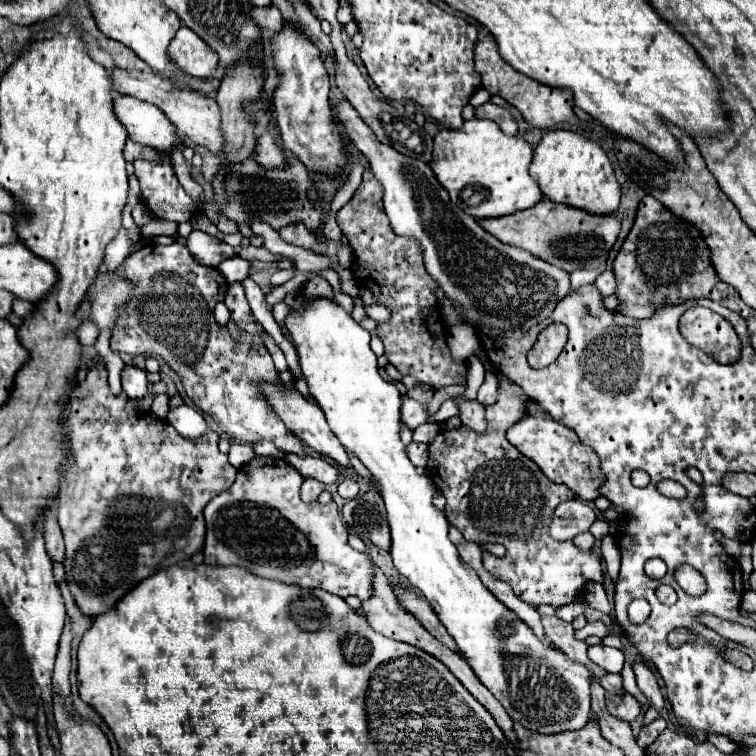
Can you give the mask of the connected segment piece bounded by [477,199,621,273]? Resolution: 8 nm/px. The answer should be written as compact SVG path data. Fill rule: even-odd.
M543 199L535 207L529 207L525 211L493 219L477 219L477 223L487 233L501 239L505 245L525 249L547 263L565 269L567 273L575 269L597 269L599 265L603 265L621 231L621 221L617 213L595 215L577 207L553 203L549 199Z

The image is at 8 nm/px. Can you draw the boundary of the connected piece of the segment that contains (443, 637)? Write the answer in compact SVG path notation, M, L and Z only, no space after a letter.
M399 591L399 599L401 599L401 605L403 605L409 613L413 613L413 615L417 617L417 621L419 621L435 639L439 639L445 647L449 647L449 649L453 649L453 651L459 653L459 649L457 649L453 637L449 637L447 629L441 625L441 621L439 621L437 615L433 613L431 605L429 605L423 597L419 597L419 595L415 595L415 593L409 593L409 591Z

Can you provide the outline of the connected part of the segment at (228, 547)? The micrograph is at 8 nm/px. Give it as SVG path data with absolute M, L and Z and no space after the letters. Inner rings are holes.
M255 457L251 459L247 465L243 465L239 471L237 471L237 479L235 483L221 495L213 497L207 507L205 507L205 521L207 521L207 539L205 539L205 547L203 547L203 555L205 555L205 563L211 565L211 567L229 567L229 565L235 565L235 567L241 567L241 569L247 569L249 573L255 573L259 577L265 577L265 579L271 579L271 581L283 581L287 585L301 585L301 589L325 589L333 595L339 595L339 597L347 597L347 595L355 595L359 597L361 601L369 599L373 595L373 561L367 553L361 553L361 551L355 551L349 543L347 543L347 527L345 523L341 521L341 515L339 515L339 509L337 509L337 503L329 503L329 505L321 505L319 501L313 501L313 503L305 503L301 501L301 489L303 485L303 477L297 469L293 469L289 463L285 463L283 459L273 459L273 457Z

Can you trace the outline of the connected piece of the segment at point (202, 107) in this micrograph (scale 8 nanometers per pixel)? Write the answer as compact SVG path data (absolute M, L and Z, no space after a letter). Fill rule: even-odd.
M117 71L113 75L113 89L137 97L141 101L157 105L167 119L181 131L181 135L189 137L195 145L201 145L209 149L213 155L223 159L225 151L225 137L221 133L221 111L213 97L203 97L199 93L193 93L191 89L177 89L169 79L161 77L159 73L129 73L129 71Z

